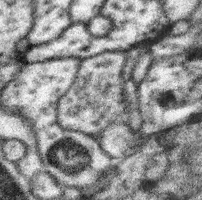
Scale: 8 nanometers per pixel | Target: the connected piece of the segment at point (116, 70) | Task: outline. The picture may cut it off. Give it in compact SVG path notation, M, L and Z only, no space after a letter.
M105 51L81 60L75 88L67 91L59 99L57 107L59 127L97 138L107 126L129 125L129 108L123 92L124 80L121 78L125 60L127 60L125 51Z

